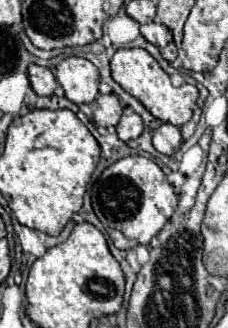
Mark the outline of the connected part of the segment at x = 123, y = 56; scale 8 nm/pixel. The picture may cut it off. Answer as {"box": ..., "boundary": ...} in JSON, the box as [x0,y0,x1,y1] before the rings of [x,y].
{"box":[111,48,199,126],"boundary":[[[141,48],[117,50],[111,58],[111,74],[113,74],[113,80],[123,90],[127,90],[133,98],[137,98],[157,120],[169,122],[175,126],[183,126],[193,116],[193,106],[199,96],[197,88],[191,84],[183,84],[179,88],[173,86],[169,74],[157,64],[157,60],[149,52],[145,52]]]}

